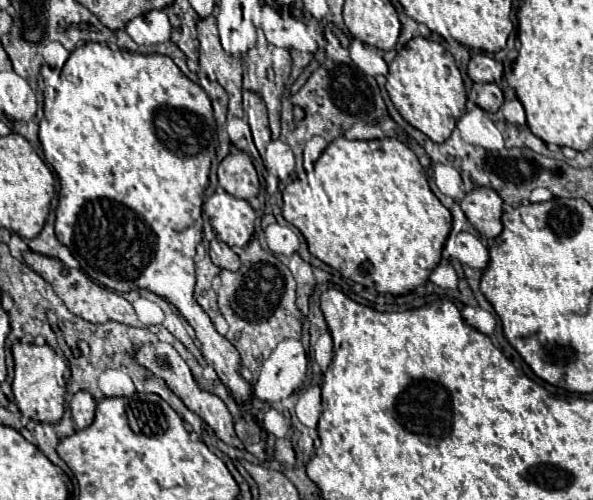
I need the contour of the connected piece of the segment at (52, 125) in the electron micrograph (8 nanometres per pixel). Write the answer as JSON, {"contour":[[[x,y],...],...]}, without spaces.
{"contour":[[[89,42],[71,52],[57,86],[45,90],[45,116],[39,122],[39,140],[45,160],[53,166],[61,184],[55,232],[81,262],[81,270],[109,290],[147,288],[169,300],[195,330],[205,360],[215,368],[241,412],[255,418],[253,388],[241,376],[239,352],[215,330],[211,318],[193,304],[193,256],[201,242],[201,206],[217,146],[217,126],[205,90],[191,82],[169,56],[121,52]]]}

